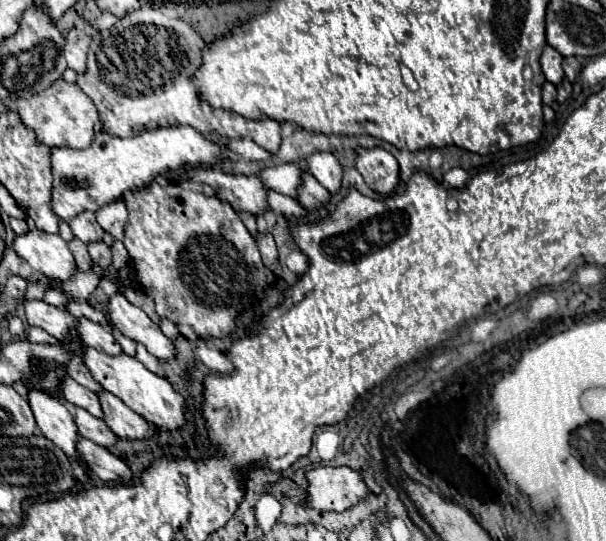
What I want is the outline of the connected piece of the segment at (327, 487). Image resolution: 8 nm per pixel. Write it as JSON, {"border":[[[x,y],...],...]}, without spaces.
{"border":[[[315,467],[305,473],[307,499],[303,505],[321,511],[345,511],[367,497],[367,485],[351,467]]]}

